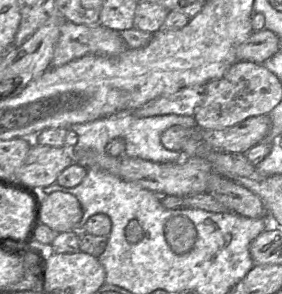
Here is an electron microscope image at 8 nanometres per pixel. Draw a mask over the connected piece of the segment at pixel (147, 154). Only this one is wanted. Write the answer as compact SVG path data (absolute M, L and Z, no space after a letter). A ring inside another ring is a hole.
M117 113L91 122L74 124L68 129L74 131L78 136L77 144L71 148L71 150L73 150L75 161L77 158L77 152L86 151L89 149L105 151L106 145L112 139L121 137L126 143L124 150L125 156L137 157L155 163L174 163L182 162L184 154L182 151L172 151L166 149L161 142L162 133L174 125L180 125L187 129L199 128L196 125L193 116L170 114L151 117L138 117L134 115L134 113Z

